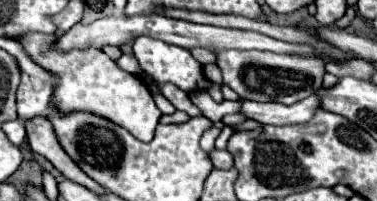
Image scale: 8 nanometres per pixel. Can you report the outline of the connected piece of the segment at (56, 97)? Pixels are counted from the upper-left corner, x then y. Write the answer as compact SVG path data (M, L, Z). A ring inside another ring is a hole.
M21 34L17 40L23 44L25 52L33 62L41 68L51 70L57 78L51 104L59 112L91 112L101 114L101 118L109 118L117 126L129 130L137 140L151 142L155 128L161 118L161 110L155 106L151 90L147 84L125 70L121 70L103 50L99 48L85 48L85 50L69 50L59 52L53 48L57 42L57 34Z

